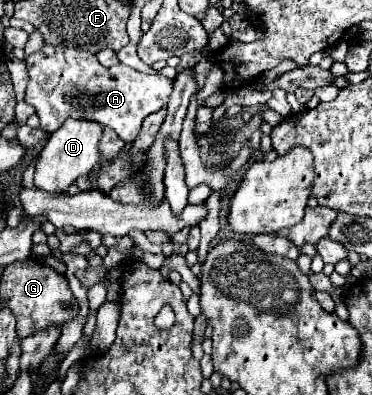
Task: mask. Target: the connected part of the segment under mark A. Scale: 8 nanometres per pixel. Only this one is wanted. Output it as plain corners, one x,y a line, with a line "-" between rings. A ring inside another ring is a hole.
44,45
24,61
30,77
24,101
36,109
46,133
54,133
68,117
72,117
112,127
122,141
132,143
140,133
144,117
160,111
172,93
172,79
168,77
140,73
126,65
102,67
92,53
78,49

